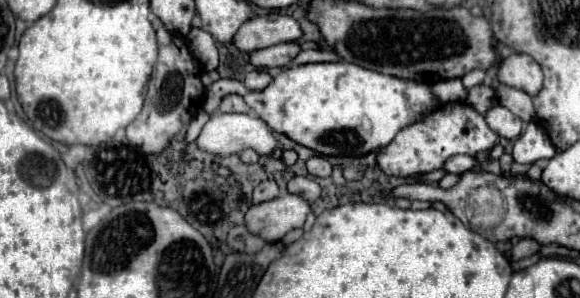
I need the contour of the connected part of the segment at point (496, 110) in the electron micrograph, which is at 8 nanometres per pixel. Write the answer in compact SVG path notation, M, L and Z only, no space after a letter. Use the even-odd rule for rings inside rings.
M493 105L487 109L485 113L485 121L487 125L501 137L505 139L515 139L519 137L519 133L523 131L523 121L519 117L515 117L507 107L503 105Z

